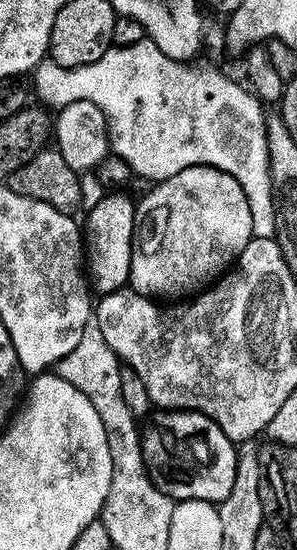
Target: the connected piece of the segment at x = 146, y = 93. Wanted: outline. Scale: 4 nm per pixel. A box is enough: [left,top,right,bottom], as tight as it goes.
[32,41,278,239]

